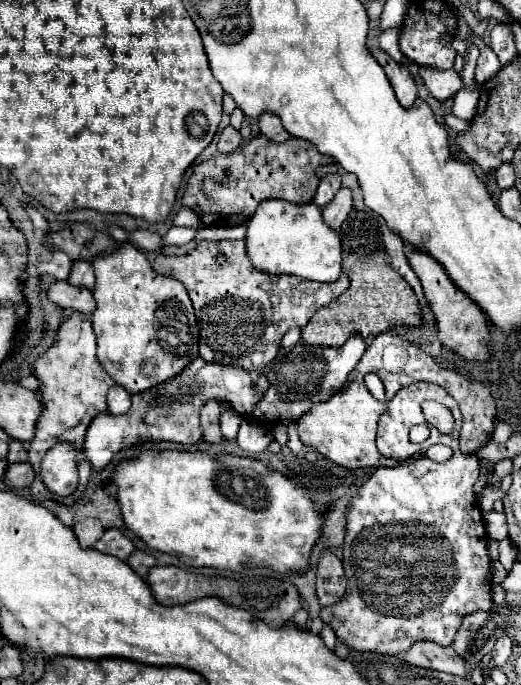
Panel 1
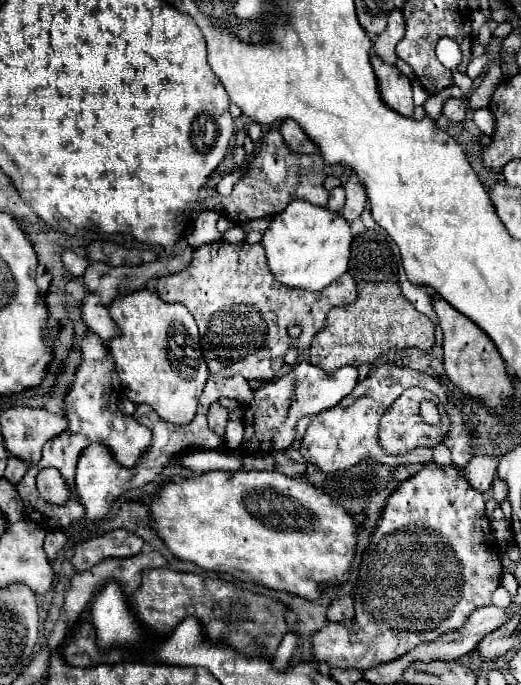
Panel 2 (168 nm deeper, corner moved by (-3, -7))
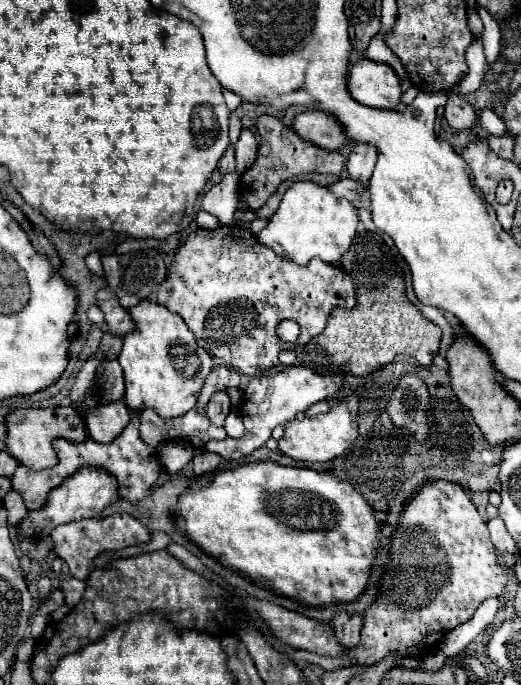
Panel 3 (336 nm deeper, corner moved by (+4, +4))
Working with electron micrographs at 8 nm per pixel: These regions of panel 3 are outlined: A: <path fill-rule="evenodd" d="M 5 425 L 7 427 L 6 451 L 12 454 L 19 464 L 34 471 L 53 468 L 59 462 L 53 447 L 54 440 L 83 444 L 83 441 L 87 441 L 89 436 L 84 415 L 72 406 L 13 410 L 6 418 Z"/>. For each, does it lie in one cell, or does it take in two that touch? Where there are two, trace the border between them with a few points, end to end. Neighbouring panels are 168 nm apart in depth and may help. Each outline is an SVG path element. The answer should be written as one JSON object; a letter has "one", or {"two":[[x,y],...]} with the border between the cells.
{"A":"one"}

